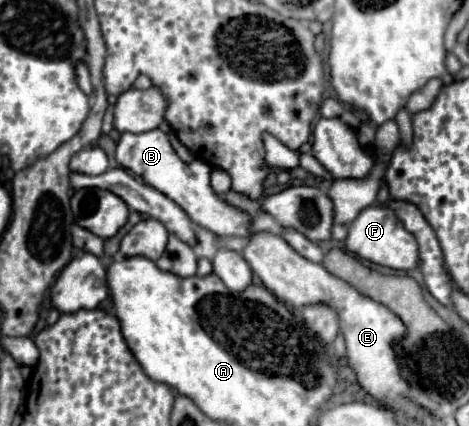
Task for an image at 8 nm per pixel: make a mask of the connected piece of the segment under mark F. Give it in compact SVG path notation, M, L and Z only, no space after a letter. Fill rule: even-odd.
M372 205L366 207L350 225L348 237L346 237L346 249L356 253L358 257L364 257L372 263L390 267L390 269L400 269L400 271L410 271L420 265L418 261L418 241L412 233L406 233L402 221L398 221L396 213L388 207L382 205Z

